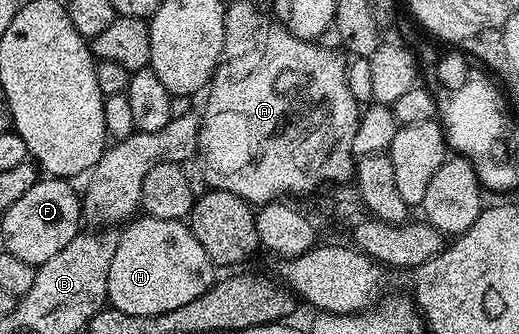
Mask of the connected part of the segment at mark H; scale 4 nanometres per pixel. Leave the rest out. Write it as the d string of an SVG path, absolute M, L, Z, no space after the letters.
M146 216L136 217L134 220L128 221L122 227L119 243L117 244L117 252L113 252L113 264L109 264L109 284L107 285L107 301L110 309L120 310L129 316L157 316L161 312L173 312L173 308L181 308L181 304L189 304L189 300L197 300L197 296L201 296L201 292L205 292L217 281L217 267L209 260L209 256L205 256L205 248L201 248L201 244L197 244L197 236L193 236L190 225L183 220L157 220L156 218L148 218Z

